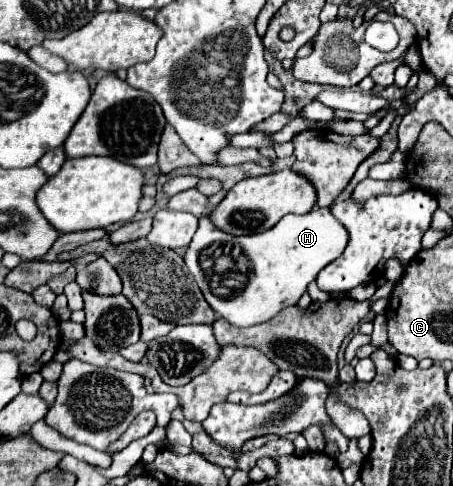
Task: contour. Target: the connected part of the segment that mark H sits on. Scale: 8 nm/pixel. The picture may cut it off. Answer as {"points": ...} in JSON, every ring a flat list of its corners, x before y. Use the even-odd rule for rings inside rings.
{"points":[[314,207,304,215,286,215,272,229,246,237,228,235,216,229,206,217,200,217,200,227,188,245,184,261,216,315,238,327,252,327,272,319,280,309,296,305,306,293,308,283,314,281,328,263,342,255,346,243,346,227,334,219,330,209,320,207],[212,249,216,251,214,265,204,267,202,263,212,255],[232,271,246,277,242,277,242,281,232,279,232,283,224,283,228,281,224,275]]}

